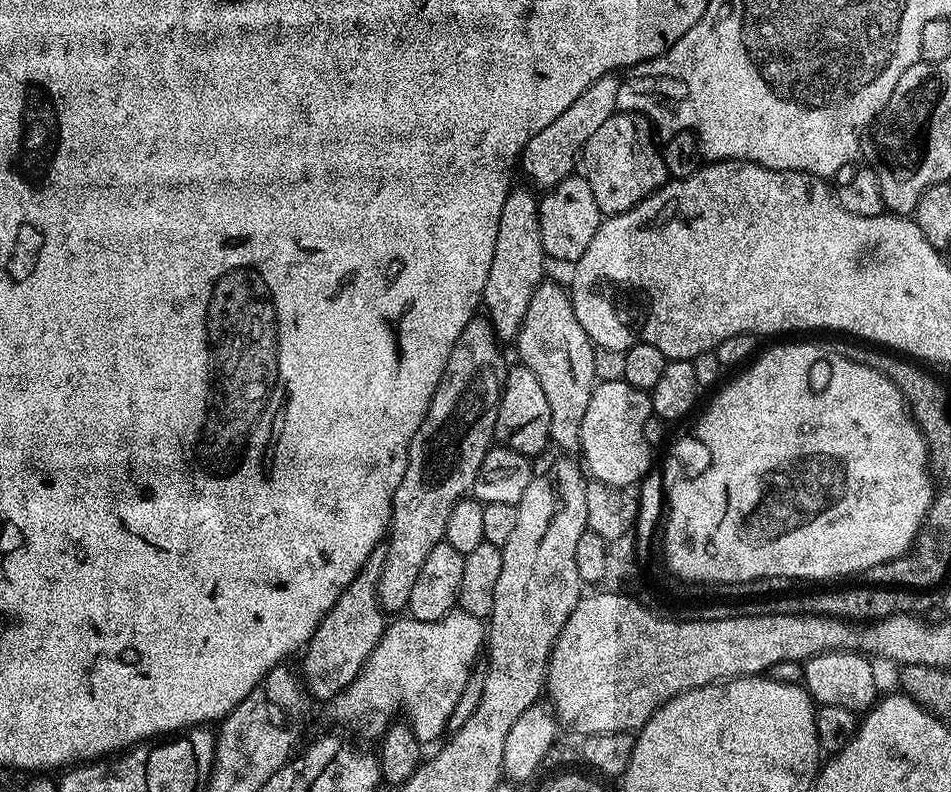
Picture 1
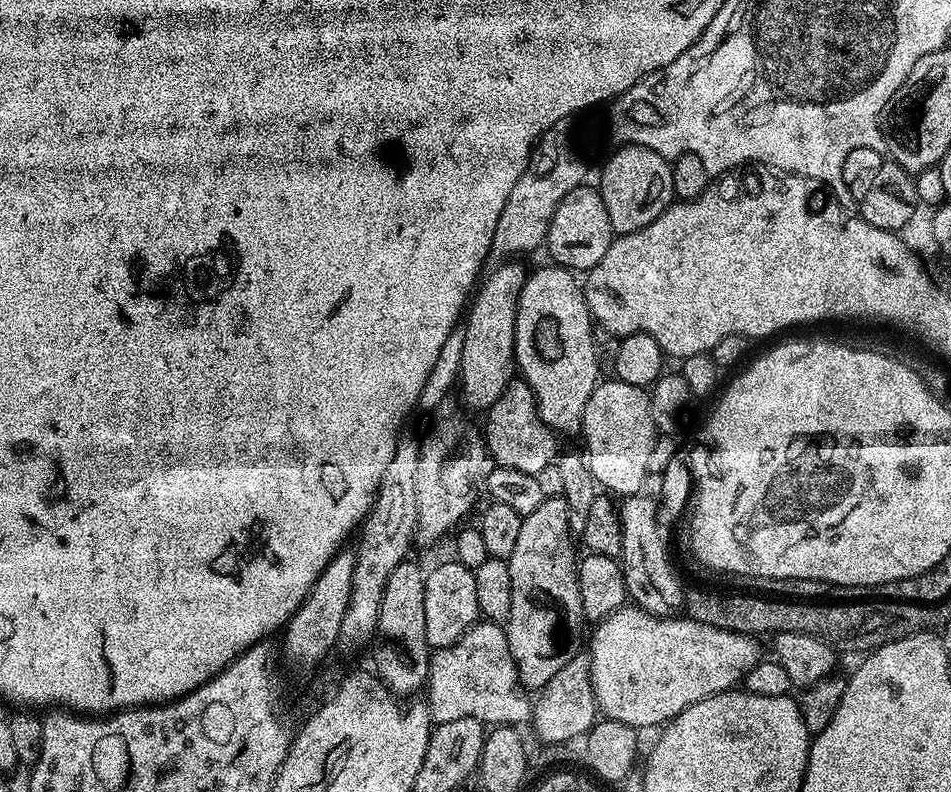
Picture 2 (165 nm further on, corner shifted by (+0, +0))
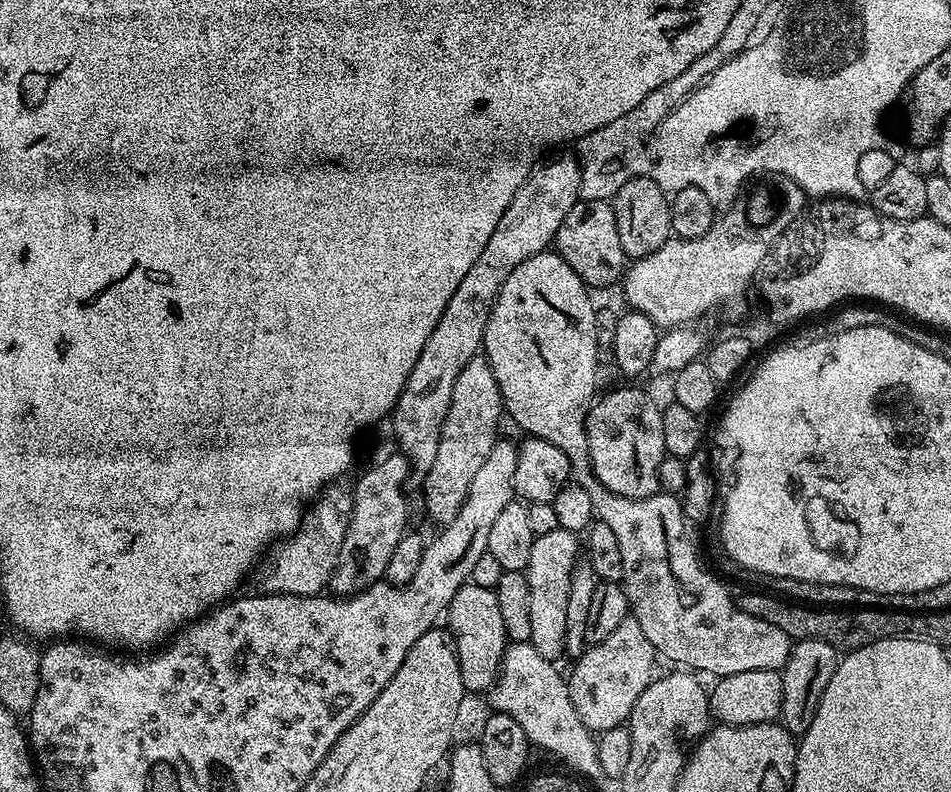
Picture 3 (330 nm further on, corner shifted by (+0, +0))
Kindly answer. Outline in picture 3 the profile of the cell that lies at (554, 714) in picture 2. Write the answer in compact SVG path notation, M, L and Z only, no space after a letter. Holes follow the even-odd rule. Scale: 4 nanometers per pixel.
M628 615L622 618L618 630L610 634L600 644L589 643L581 656L575 657L572 676L567 677L570 698L578 710L578 718L594 734L599 734L627 725L628 716L634 710L634 702L650 686L657 675L656 660L658 653L650 646L642 626Z

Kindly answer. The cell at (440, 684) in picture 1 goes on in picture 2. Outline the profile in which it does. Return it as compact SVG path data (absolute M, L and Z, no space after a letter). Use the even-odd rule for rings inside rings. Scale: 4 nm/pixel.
M481 619L479 622L472 625L468 629L466 634L462 634L462 638L457 644L451 644L449 648L438 648L431 653L430 663L428 665L428 683L426 685L426 703L429 710L432 712L432 723L433 725L445 724L446 722L454 722L454 718L478 718L483 720L485 725L488 726L524 726L531 721L532 710L534 707L531 699L527 700L525 689L522 687L520 682L520 675L516 669L516 663L514 658L510 654L510 642L508 641L507 631L501 625L493 624L490 620Z

